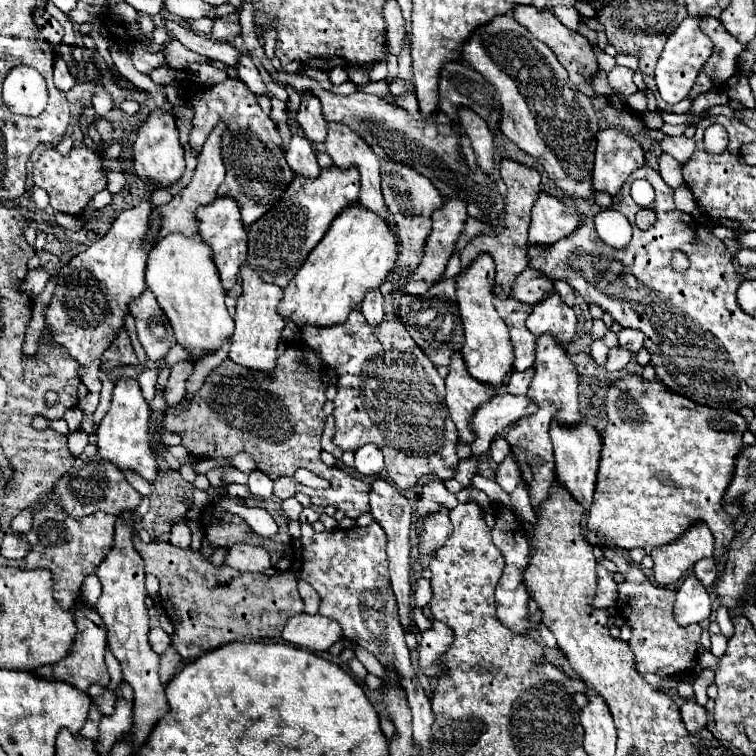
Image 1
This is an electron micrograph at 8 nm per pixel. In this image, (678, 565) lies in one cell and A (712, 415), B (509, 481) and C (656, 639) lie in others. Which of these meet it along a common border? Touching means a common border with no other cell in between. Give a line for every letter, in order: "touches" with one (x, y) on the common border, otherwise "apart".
A: touches (686, 529)
B: apart
C: touches (664, 585)

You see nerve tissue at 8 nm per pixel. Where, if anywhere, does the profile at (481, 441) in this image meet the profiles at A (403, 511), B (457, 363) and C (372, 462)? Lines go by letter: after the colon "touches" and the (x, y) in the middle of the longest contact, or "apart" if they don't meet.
A: apart
B: touches (474, 411)
C: apart

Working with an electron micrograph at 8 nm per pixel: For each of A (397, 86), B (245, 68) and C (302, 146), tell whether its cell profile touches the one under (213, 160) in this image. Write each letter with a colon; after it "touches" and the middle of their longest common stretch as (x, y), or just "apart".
A: apart
B: apart
C: apart

